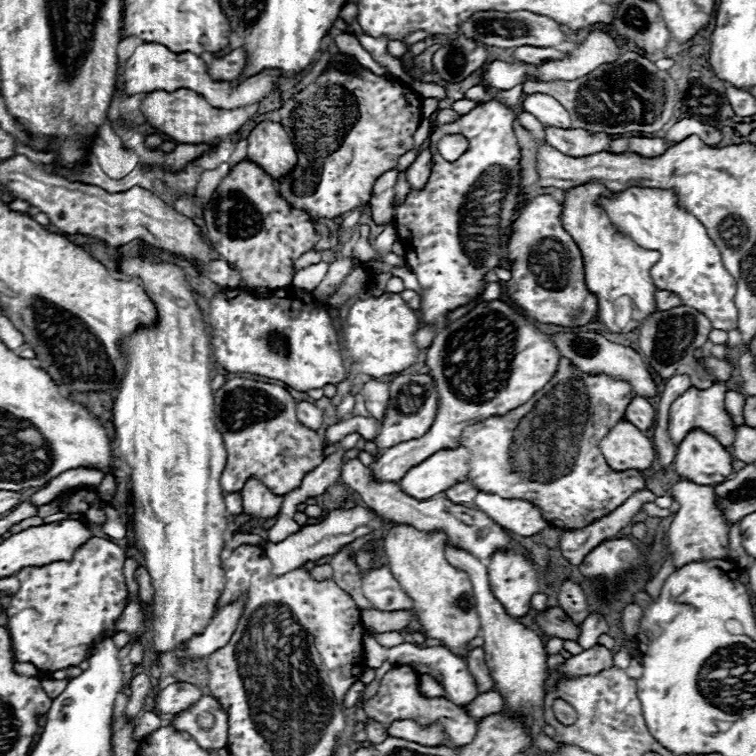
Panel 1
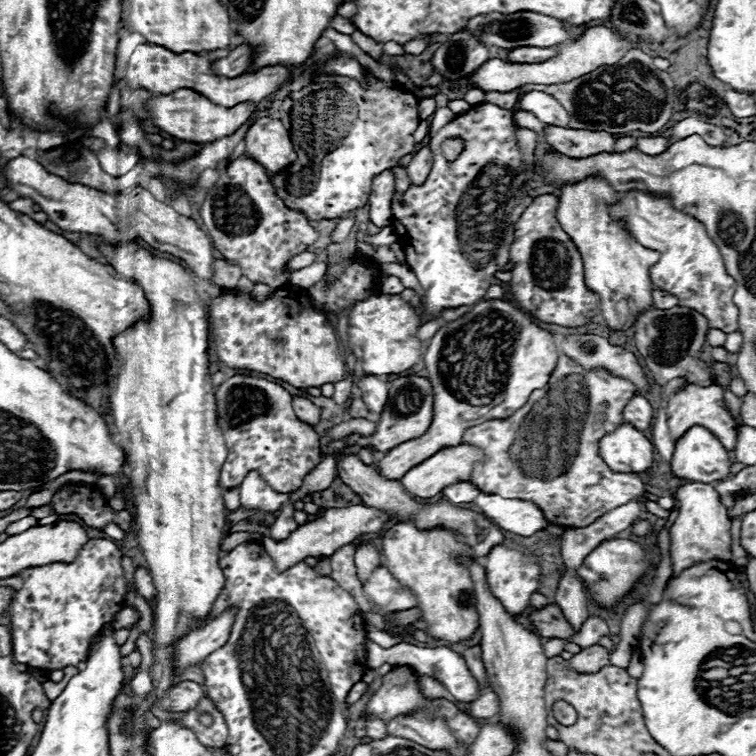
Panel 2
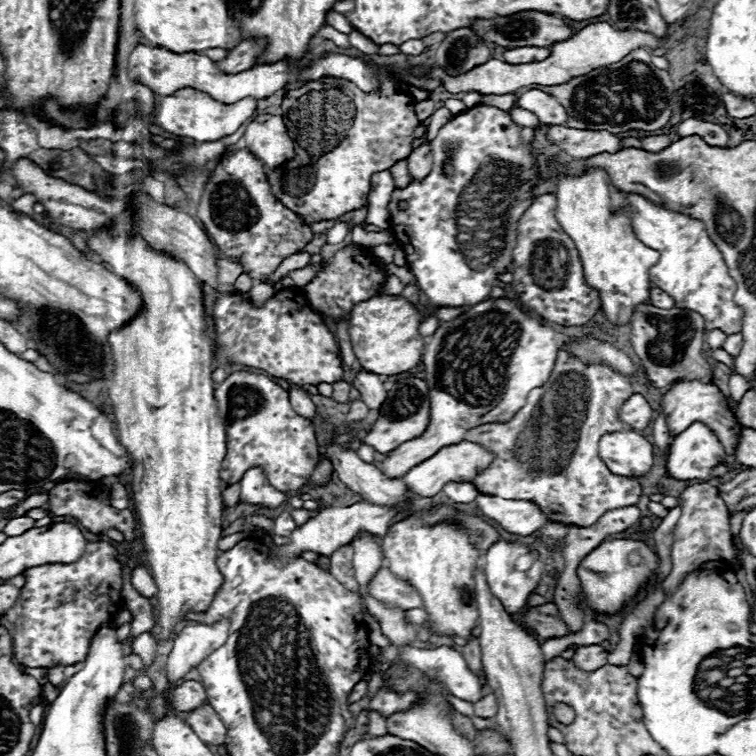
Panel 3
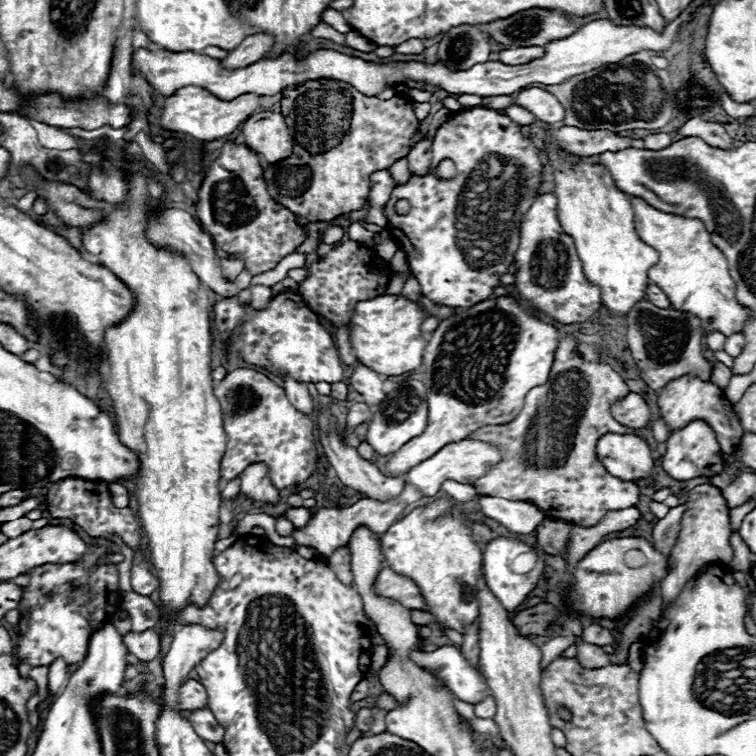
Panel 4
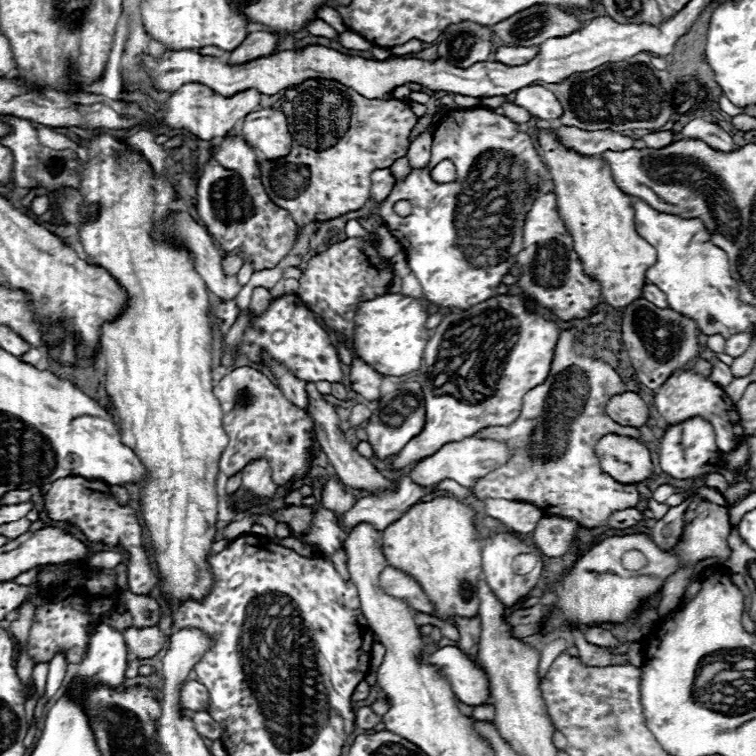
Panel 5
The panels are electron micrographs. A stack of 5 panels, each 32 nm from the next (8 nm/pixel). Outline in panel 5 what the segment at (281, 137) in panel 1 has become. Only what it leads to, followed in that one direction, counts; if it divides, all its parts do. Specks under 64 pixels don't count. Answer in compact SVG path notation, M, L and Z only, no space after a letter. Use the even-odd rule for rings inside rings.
M262 108L258 112L250 112L244 118L240 134L246 142L250 142L250 146L256 146L264 158L274 160L290 152L293 130L293 125L286 122L282 110Z

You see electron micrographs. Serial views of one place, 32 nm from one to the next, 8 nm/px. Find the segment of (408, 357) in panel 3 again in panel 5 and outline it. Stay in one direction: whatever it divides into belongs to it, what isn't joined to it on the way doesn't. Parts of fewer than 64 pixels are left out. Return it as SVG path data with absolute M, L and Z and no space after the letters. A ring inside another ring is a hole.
M384 294L374 300L366 300L358 306L358 314L354 316L354 350L356 354L374 366L380 374L388 376L404 376L420 368L422 352L426 342L430 340L430 330L424 326L428 312L424 306L410 296L402 294Z

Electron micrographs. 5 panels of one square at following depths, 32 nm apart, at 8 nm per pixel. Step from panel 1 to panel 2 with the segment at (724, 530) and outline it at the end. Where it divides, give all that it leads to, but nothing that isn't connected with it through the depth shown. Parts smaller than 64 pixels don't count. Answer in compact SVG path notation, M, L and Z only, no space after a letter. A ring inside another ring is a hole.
M684 484L678 490L676 500L678 500L680 516L670 530L670 536L672 536L670 556L672 556L672 564L674 564L674 572L670 578L676 578L686 568L690 568L698 562L708 562L710 558L722 558L722 560L730 562L732 560L730 518L728 518L726 506L722 504L716 488L712 484Z

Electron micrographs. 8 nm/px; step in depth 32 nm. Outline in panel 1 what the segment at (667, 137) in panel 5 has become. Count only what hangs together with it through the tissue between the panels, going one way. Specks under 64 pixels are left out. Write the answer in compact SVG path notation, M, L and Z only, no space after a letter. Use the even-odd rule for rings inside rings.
M632 138L628 152L638 152L642 156L660 156L670 148L670 142L664 138Z

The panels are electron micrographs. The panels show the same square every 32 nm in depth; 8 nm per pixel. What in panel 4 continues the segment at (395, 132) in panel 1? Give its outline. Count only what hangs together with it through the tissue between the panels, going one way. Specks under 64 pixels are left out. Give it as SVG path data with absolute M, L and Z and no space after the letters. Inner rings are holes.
M342 82L346 98L352 104L350 130L344 134L338 146L314 154L294 144L292 156L278 164L262 166L268 194L288 208L296 220L304 226L318 220L334 220L352 210L360 210L368 202L368 184L374 170L390 168L398 158L404 158L412 146L412 134L418 126L418 118L412 112L412 102L400 96L390 100L366 98L352 86Z

